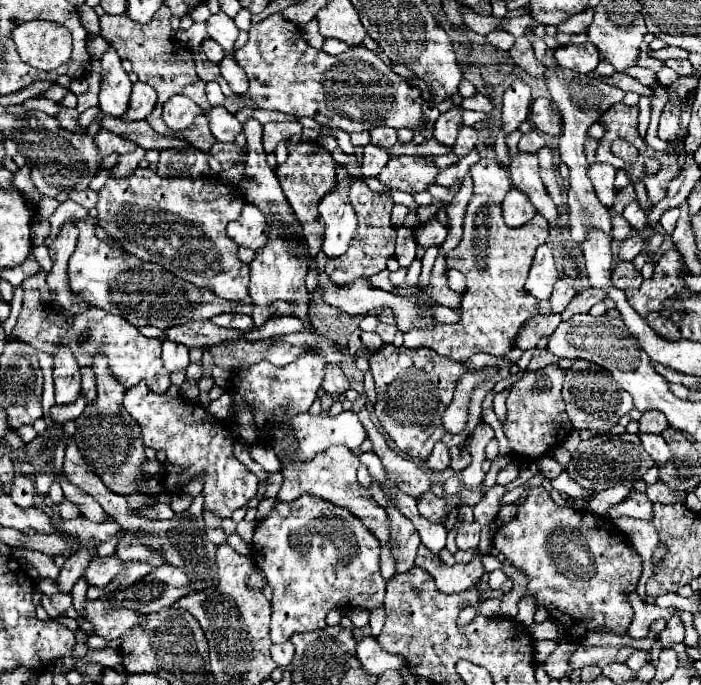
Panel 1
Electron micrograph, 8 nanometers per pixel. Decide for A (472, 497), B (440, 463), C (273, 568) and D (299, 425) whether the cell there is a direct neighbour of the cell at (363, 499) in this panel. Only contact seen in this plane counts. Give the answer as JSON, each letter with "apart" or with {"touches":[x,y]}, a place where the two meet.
{"A":"apart","B":"apart","C":{"touches":[353,514]},"D":{"touches":[324,450]}}

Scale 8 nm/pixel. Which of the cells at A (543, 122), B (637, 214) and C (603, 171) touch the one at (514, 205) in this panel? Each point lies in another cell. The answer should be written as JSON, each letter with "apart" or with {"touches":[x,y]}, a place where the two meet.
{"A":"apart","B":"apart","C":"apart"}

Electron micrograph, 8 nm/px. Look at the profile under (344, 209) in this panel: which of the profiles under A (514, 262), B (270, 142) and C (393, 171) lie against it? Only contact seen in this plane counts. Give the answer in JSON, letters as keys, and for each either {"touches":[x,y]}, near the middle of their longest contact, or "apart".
{"A":"apart","B":"apart","C":"apart"}

